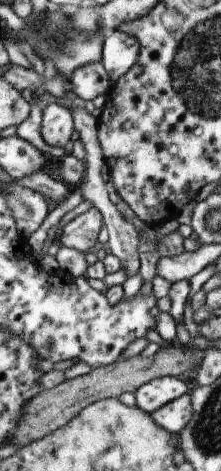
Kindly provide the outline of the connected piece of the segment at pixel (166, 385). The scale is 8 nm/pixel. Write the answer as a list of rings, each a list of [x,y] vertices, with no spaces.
[[[160,376],[143,383],[133,391],[135,405],[151,414],[165,403],[186,393],[185,379],[176,376]]]

